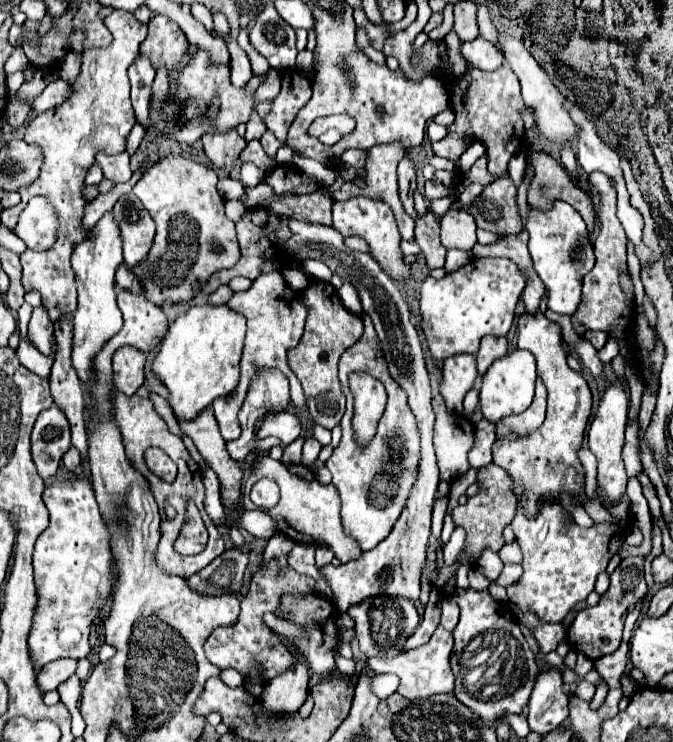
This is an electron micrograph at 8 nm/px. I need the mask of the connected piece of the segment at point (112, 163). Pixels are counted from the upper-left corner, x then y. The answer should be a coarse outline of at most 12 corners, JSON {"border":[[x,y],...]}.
{"border":[[99,151],[95,159],[103,175],[123,183],[133,175],[127,151],[107,155]]}

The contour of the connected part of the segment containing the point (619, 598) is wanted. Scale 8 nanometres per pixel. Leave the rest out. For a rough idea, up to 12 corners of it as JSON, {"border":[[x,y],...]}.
{"border":[[627,557],[599,605],[569,627],[589,659],[621,645],[623,617],[647,595],[645,557]]}

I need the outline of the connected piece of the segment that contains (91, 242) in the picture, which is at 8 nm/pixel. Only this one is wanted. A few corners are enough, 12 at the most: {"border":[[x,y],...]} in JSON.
{"border":[[113,213],[71,255],[79,305],[73,361],[91,359],[123,325],[115,271],[123,237]]}

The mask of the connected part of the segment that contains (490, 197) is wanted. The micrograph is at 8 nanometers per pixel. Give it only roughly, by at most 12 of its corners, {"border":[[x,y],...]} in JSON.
{"border":[[509,177],[489,183],[469,205],[477,227],[517,235],[523,223]]}

